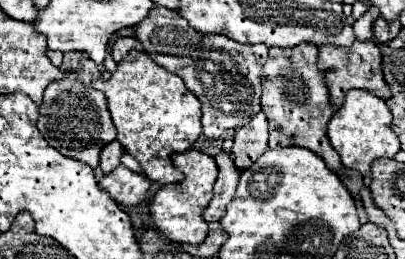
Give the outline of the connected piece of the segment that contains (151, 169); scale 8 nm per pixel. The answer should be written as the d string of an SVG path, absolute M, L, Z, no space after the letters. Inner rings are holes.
M131 50L107 82L97 80L93 86L103 90L117 128L117 140L141 164L143 174L161 184L183 180L183 174L171 164L171 154L189 150L201 134L199 100L185 88L183 80L159 68L145 52Z

